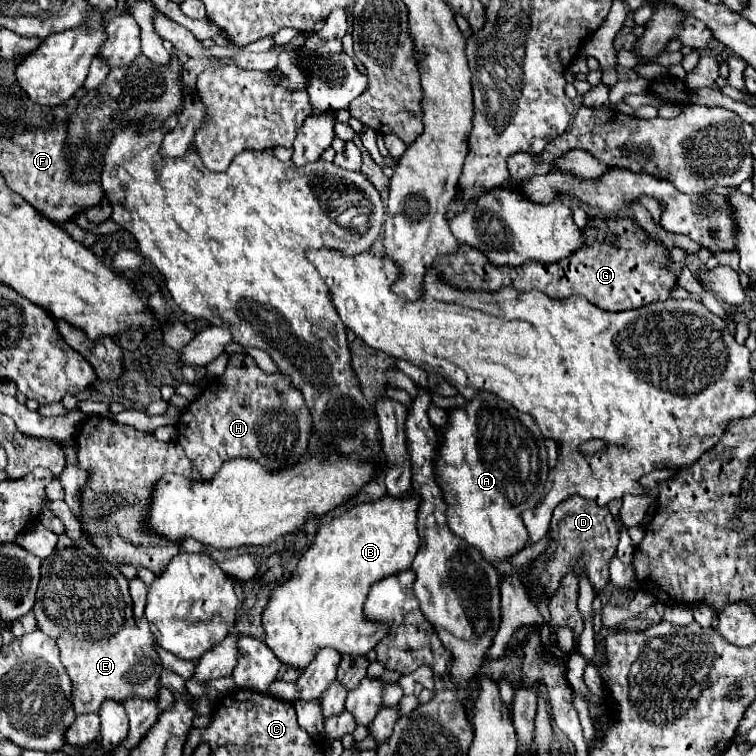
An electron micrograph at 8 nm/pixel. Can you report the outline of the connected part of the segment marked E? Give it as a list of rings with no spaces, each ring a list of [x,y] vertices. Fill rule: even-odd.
[[[61,534],[55,552],[41,564],[41,582],[37,588],[33,614],[37,618],[37,628],[51,636],[61,650],[61,662],[73,682],[73,708],[77,716],[89,712],[97,714],[105,700],[125,702],[131,696],[143,696],[147,700],[157,696],[159,674],[163,666],[155,652],[155,638],[149,630],[149,624],[145,618],[133,616],[127,584],[129,582],[125,576],[113,564],[109,564],[85,538],[69,540],[65,534]]]

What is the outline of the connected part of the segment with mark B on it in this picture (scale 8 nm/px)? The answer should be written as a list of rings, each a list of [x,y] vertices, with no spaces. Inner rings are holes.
[[[415,490],[411,492],[411,496],[405,498],[383,496],[373,500],[371,504],[359,504],[339,518],[321,522],[317,538],[311,548],[299,558],[297,570],[273,588],[271,598],[263,610],[265,644],[275,652],[281,664],[305,670],[321,648],[335,648],[341,656],[365,656],[387,634],[387,626],[371,624],[365,620],[363,604],[371,584],[389,574],[411,568],[411,562],[417,554],[415,512],[419,500],[421,498]]]

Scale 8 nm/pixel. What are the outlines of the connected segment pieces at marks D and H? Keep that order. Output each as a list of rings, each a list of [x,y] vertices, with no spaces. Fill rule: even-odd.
[[[569,496],[565,502],[561,502],[555,508],[553,520],[549,526],[549,534],[551,534],[553,542],[549,544],[545,554],[539,556],[531,566],[531,582],[533,582],[535,590],[543,588],[549,596],[553,596],[561,578],[567,572],[571,572],[571,570],[575,570],[577,574],[581,572],[579,564],[577,564],[579,556],[583,556],[583,560],[585,560],[585,568],[587,568],[587,576],[589,576],[591,584],[597,590],[603,590],[609,580],[609,562],[615,556],[615,548],[619,542],[619,528],[615,524],[611,512],[605,506],[599,506],[593,500],[587,500],[583,496]]]
[[[231,354],[227,370],[223,376],[213,378],[201,392],[199,398],[195,398],[189,408],[181,414],[177,422],[177,442],[187,450],[187,458],[195,464],[203,480],[213,480],[215,472],[233,458],[249,458],[261,464],[267,470],[281,472],[283,468],[291,468],[301,460],[301,456],[307,454],[307,442],[311,432],[311,416],[309,408],[303,402],[303,396],[299,390],[291,388],[291,382],[281,374],[265,374],[257,368],[255,360],[249,354]]]

